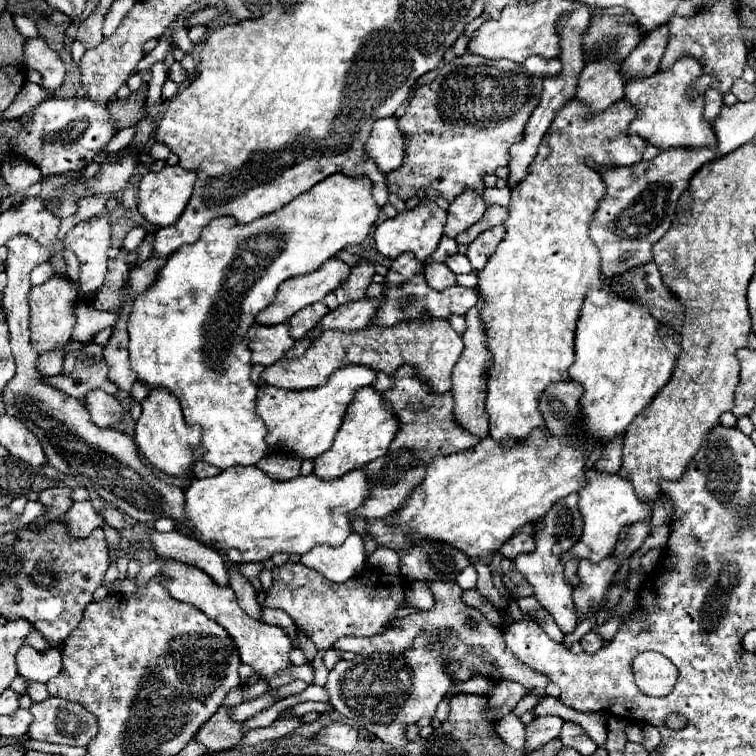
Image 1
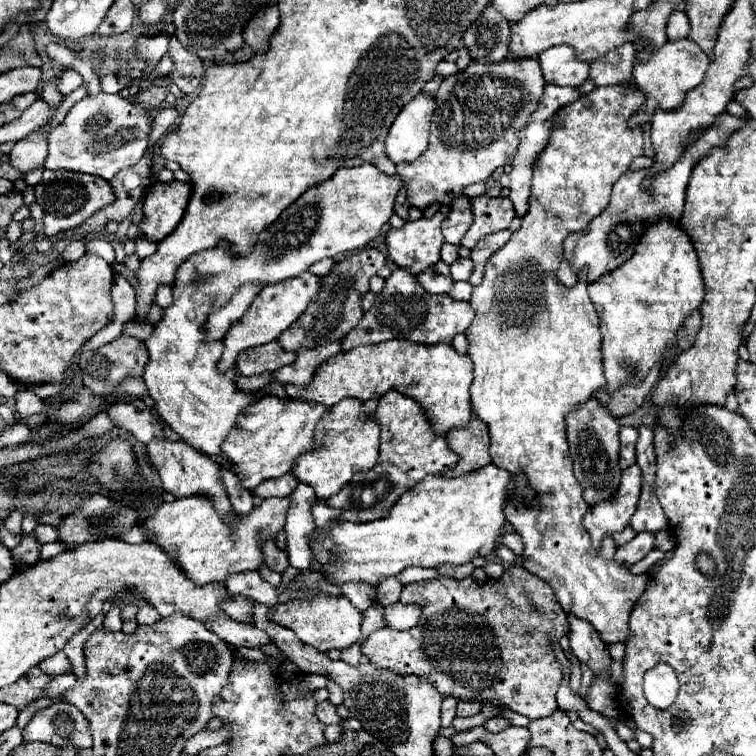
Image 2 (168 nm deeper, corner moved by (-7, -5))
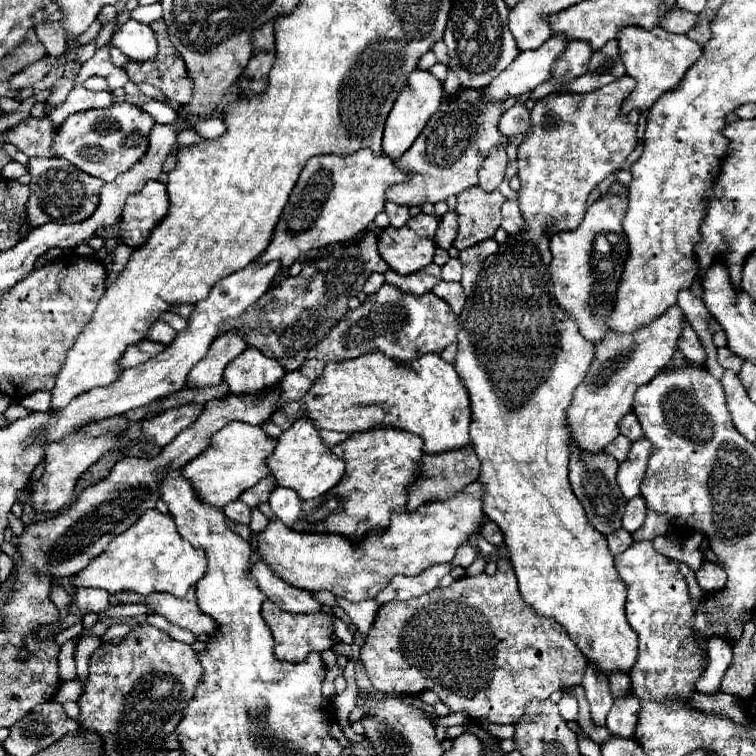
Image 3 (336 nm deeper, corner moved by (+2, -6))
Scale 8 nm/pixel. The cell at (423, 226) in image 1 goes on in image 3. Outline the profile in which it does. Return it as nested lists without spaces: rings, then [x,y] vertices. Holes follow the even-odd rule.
[[[418,214],[404,228],[384,228],[378,236],[378,252],[384,262],[398,274],[412,274],[432,262],[436,244],[434,232],[438,218]]]

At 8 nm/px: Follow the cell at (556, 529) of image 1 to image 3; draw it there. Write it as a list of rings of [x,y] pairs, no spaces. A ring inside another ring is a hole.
[[[588,662],[586,674],[582,678],[582,688],[590,702],[590,712],[592,712],[594,724],[604,726],[606,714],[610,712],[612,702],[614,702],[614,698],[610,694],[610,686],[608,686],[608,676],[598,672],[598,668],[592,662]]]

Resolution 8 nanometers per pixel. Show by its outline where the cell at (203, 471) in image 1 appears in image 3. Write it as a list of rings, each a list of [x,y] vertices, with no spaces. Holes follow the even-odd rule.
[[[234,500],[234,502],[228,502],[224,508],[224,514],[234,520],[234,522],[240,522],[240,524],[248,524],[250,522],[250,508],[242,502],[242,500]]]

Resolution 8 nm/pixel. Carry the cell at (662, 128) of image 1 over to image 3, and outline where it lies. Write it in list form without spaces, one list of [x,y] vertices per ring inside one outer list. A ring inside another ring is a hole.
[[[626,26],[618,34],[620,42],[620,58],[626,66],[626,74],[636,80],[634,92],[622,102],[622,116],[626,116],[630,110],[644,112],[648,110],[662,94],[676,90],[682,82],[688,68],[700,60],[702,48],[690,40],[686,34],[672,34],[662,28],[644,30],[638,26]]]

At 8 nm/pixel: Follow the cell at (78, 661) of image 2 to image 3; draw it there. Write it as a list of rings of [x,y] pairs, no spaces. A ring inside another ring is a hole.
[[[74,678],[74,680],[70,680],[70,682],[62,682],[60,688],[58,688],[58,692],[56,692],[56,696],[54,696],[54,700],[56,700],[56,702],[78,700],[80,694],[82,694],[82,690],[84,690],[84,682],[82,682],[80,678]]]

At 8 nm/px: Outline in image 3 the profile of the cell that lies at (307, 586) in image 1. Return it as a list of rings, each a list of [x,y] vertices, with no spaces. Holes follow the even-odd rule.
[[[264,602],[262,606],[262,618],[266,620],[274,640],[276,640],[276,658],[286,662],[302,662],[306,654],[310,652],[324,652],[334,642],[330,642],[330,634],[334,634],[334,616],[330,612],[320,610],[318,614],[286,614],[278,606],[272,606],[272,602]]]

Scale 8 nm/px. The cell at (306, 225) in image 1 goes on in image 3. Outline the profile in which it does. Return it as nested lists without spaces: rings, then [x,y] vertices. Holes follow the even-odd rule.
[[[362,148],[350,156],[314,156],[306,162],[298,184],[274,228],[268,248],[256,260],[260,266],[278,260],[280,270],[290,268],[302,254],[312,248],[348,242],[374,222],[378,212],[384,212],[384,192],[392,184],[406,182],[406,174],[388,156],[374,156]]]

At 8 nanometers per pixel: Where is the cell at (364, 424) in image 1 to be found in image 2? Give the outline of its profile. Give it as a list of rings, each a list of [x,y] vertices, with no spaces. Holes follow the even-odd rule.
[[[343,399],[333,405],[315,427],[315,449],[303,453],[293,463],[291,473],[301,481],[313,487],[319,499],[335,495],[351,477],[359,471],[373,469],[379,455],[379,425],[375,425],[369,415],[363,413],[363,401]]]

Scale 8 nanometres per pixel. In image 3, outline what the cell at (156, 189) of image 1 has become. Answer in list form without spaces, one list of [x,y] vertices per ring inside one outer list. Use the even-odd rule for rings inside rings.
[[[150,180],[146,186],[126,200],[120,220],[120,238],[132,248],[140,248],[152,228],[166,216],[170,206],[166,184]]]

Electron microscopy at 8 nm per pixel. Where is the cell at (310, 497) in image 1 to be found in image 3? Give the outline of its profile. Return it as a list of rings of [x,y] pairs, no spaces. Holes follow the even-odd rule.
[[[152,508],[146,510],[126,532],[118,534],[100,556],[96,556],[84,570],[80,570],[80,574],[72,576],[72,584],[104,588],[108,592],[130,590],[142,596],[148,596],[150,592],[168,592],[182,598],[192,586],[196,586],[204,572],[204,550],[190,546],[190,542],[184,542],[170,514],[162,514]]]

